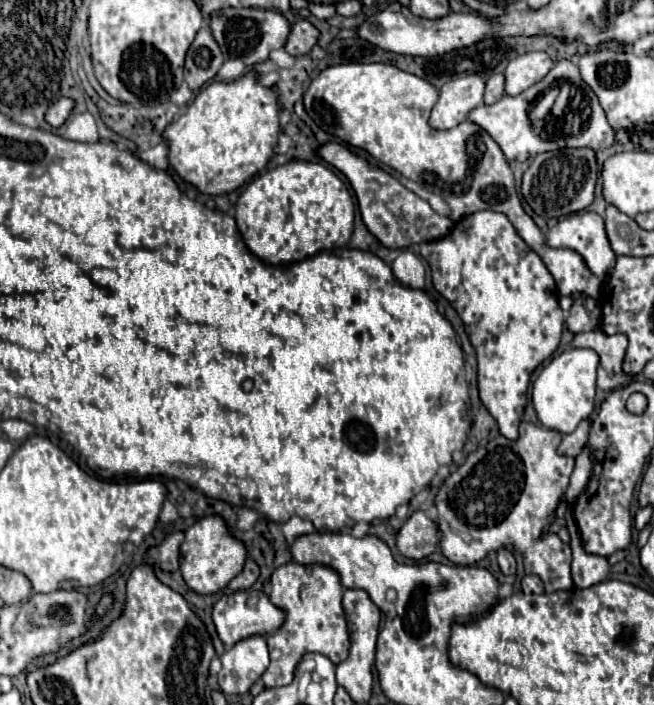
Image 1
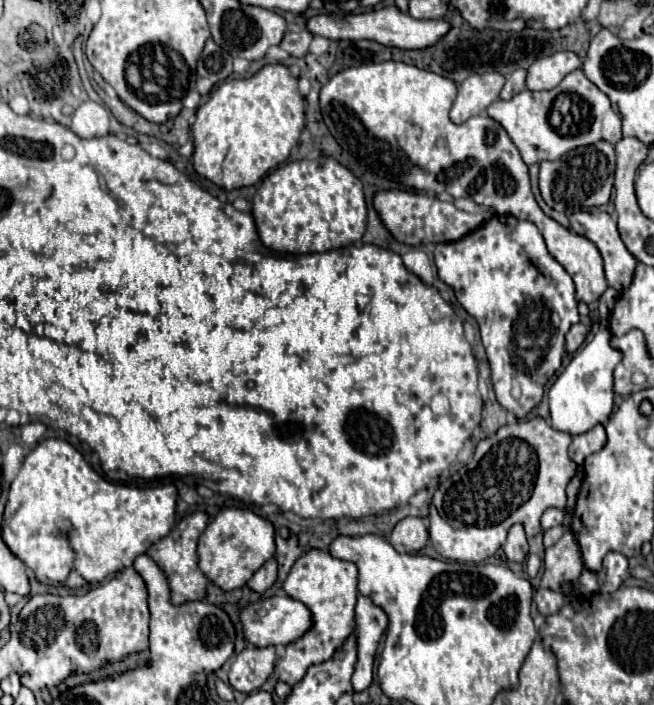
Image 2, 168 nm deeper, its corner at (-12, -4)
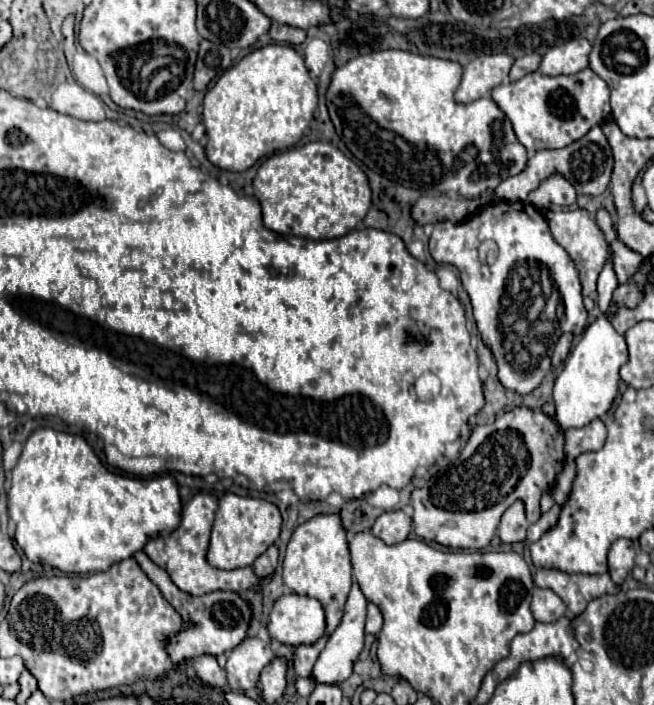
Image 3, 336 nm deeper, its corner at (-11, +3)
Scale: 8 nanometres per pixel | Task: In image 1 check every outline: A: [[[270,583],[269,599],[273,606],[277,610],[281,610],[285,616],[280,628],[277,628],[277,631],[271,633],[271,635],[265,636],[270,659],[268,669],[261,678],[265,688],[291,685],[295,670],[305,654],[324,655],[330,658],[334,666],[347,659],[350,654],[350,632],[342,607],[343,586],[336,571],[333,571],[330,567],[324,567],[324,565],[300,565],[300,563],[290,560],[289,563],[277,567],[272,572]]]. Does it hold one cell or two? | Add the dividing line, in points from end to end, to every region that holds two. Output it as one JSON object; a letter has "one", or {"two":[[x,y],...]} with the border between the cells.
{"A":"one"}

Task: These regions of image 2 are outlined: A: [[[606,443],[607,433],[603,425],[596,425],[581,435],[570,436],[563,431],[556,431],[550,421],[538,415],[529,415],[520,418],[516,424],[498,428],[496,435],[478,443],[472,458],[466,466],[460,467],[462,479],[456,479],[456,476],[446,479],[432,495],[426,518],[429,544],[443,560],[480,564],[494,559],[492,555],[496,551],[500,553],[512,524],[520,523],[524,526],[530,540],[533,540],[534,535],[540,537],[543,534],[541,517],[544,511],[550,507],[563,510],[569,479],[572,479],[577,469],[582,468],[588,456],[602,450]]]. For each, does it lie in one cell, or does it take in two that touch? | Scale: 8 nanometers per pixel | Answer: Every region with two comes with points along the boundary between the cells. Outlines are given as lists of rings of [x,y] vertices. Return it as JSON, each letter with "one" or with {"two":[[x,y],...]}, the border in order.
{"A":{"two":[[573,436],[569,444],[568,456],[578,468]]}}

